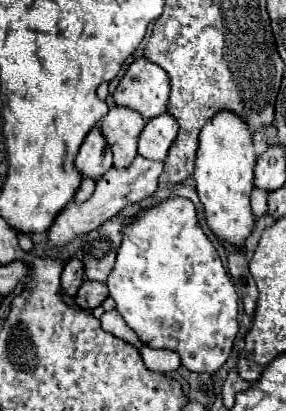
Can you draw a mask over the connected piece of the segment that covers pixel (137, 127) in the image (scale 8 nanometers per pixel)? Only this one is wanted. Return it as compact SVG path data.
M114 106L110 112L102 118L102 134L106 136L112 154L114 154L114 166L126 168L136 158L136 142L144 128L144 118L138 116L138 112L128 110L124 106Z

